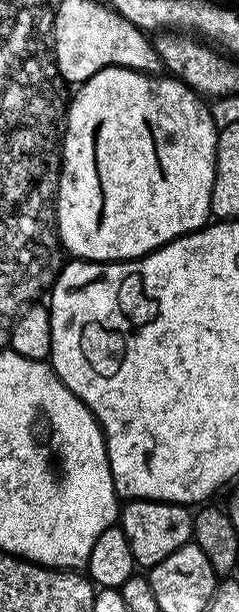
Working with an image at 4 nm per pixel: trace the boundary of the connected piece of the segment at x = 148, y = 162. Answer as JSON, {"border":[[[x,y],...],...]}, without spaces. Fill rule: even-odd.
{"border":[[[107,67],[94,77],[79,84],[76,96],[71,96],[66,107],[66,128],[62,144],[62,164],[60,170],[60,185],[56,192],[56,230],[60,233],[60,241],[69,256],[80,261],[94,263],[111,263],[138,259],[165,247],[170,241],[188,235],[191,231],[199,231],[209,222],[212,215],[212,190],[216,180],[216,141],[218,138],[218,123],[212,120],[203,98],[193,91],[187,83],[175,77],[145,75],[143,71],[131,71],[129,67]]]}

